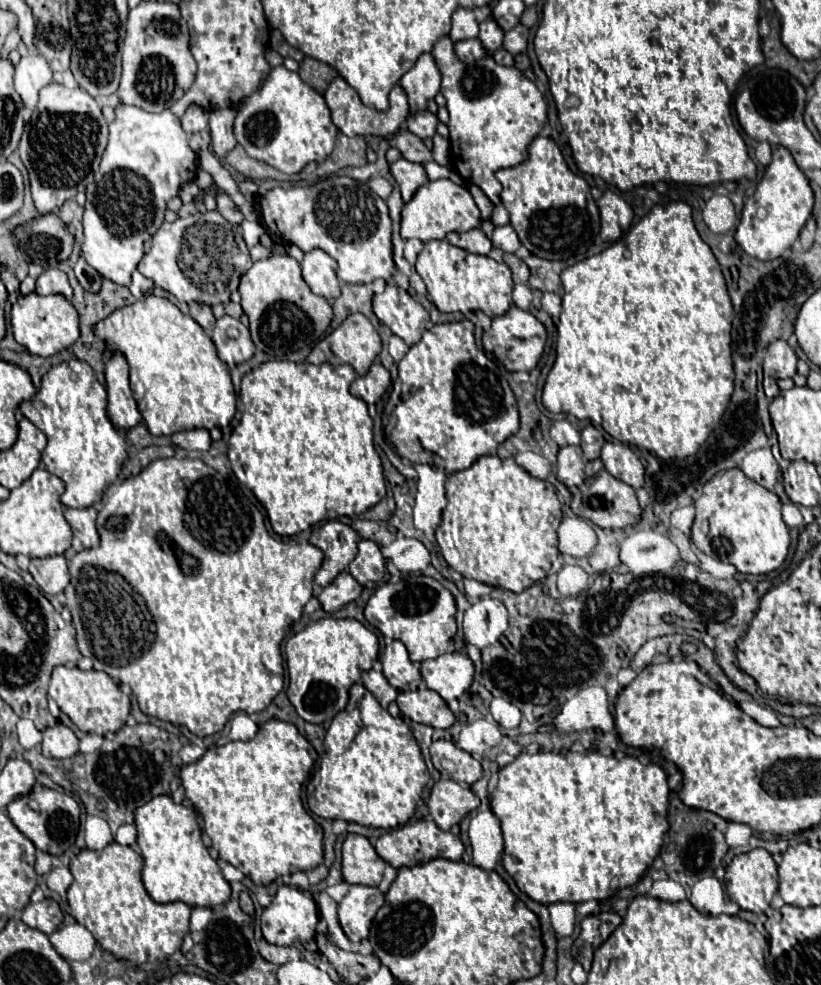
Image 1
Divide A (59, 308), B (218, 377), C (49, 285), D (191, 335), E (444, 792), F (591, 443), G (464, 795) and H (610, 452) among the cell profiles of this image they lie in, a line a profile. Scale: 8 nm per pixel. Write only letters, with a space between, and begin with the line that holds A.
A
B D
C
E G
F
H

